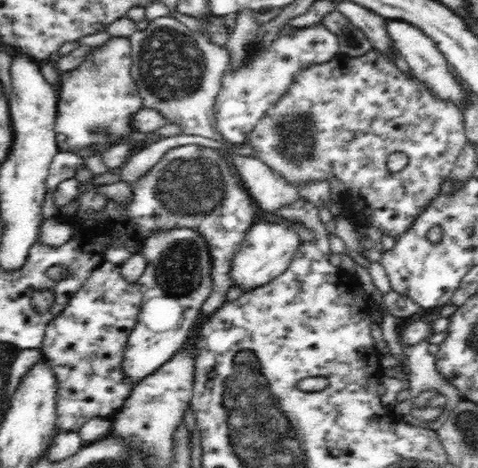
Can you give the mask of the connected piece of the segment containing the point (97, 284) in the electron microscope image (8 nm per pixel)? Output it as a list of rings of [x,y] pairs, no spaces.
[[[104,260],[95,268],[86,280],[86,284],[66,303],[66,306],[45,328],[42,339],[41,354],[48,360],[56,381],[57,420],[56,429],[63,432],[79,433],[80,428],[92,418],[112,418],[122,409],[125,400],[132,392],[132,383],[124,374],[122,360],[129,341],[130,331],[137,324],[141,307],[142,293],[138,283],[128,283],[120,273],[120,265]]]

